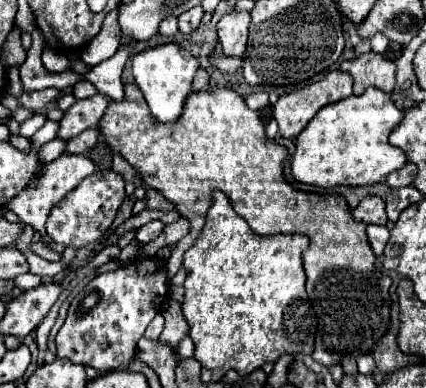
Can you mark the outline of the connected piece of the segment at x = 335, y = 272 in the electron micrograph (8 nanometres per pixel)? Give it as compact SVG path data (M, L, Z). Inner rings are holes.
M126 84L124 100L110 102L98 122L98 130L104 142L124 156L142 182L162 192L176 206L176 212L190 222L188 234L176 244L166 264L168 282L176 276L184 252L202 230L210 208L210 188L218 188L260 236L292 232L310 238L302 262L308 278L306 290L318 316L316 348L312 352L316 362L332 366L340 364L346 354L368 354L388 330L388 288L392 280L376 268L376 256L366 238L366 224L352 218L344 196L300 192L284 180L282 162L288 156L286 148L266 138L263 120L246 106L240 94L230 88L192 92L178 122L164 124L152 118L138 86Z

